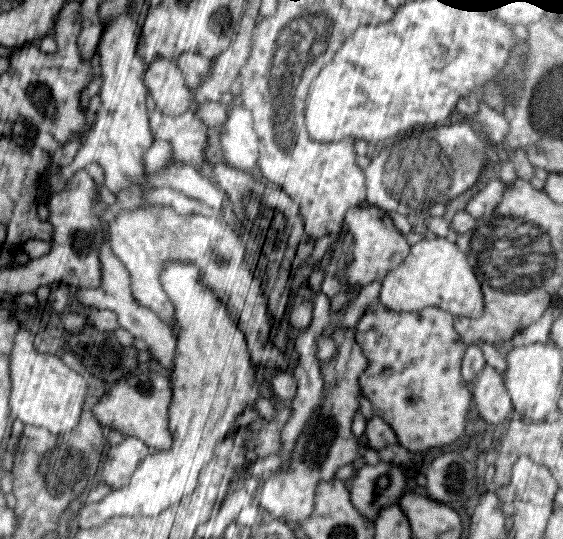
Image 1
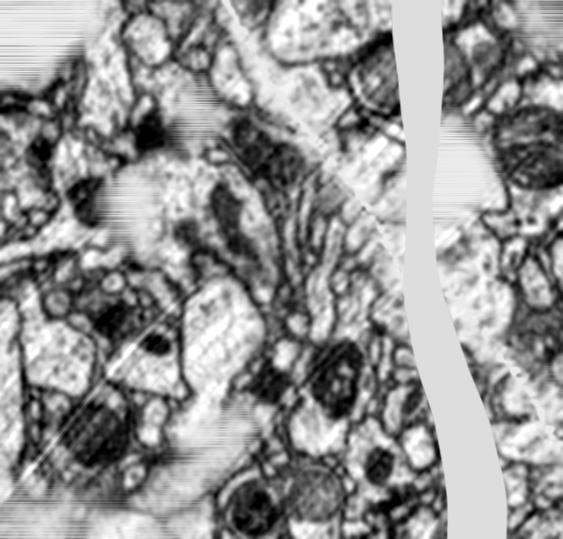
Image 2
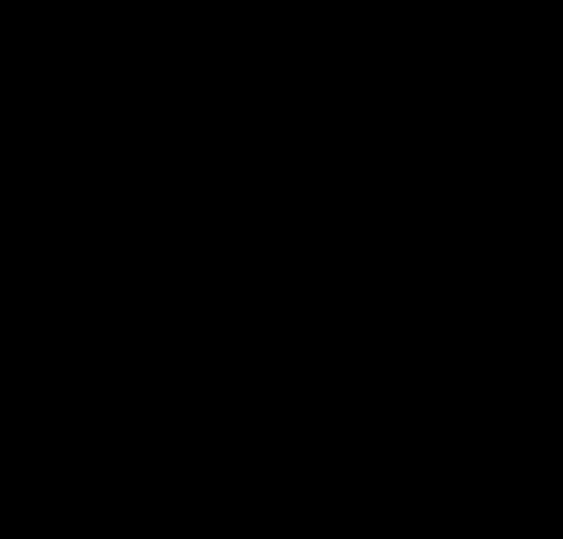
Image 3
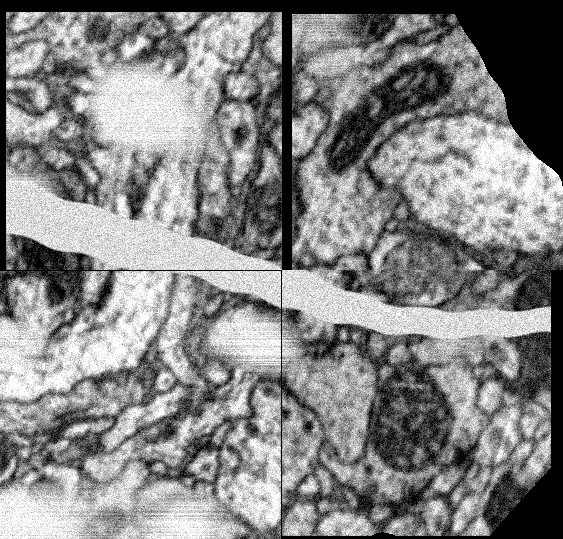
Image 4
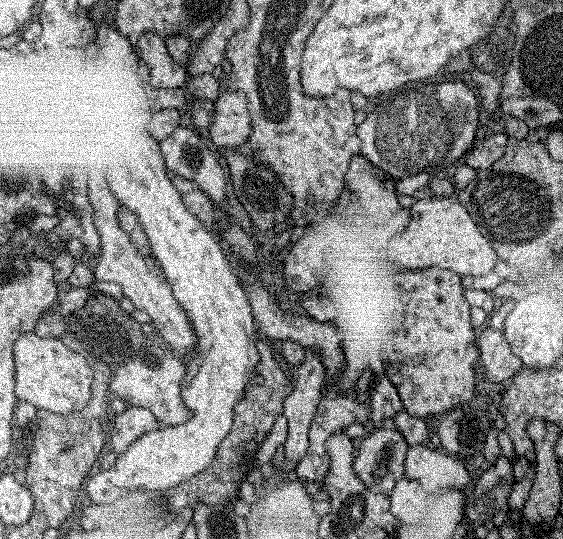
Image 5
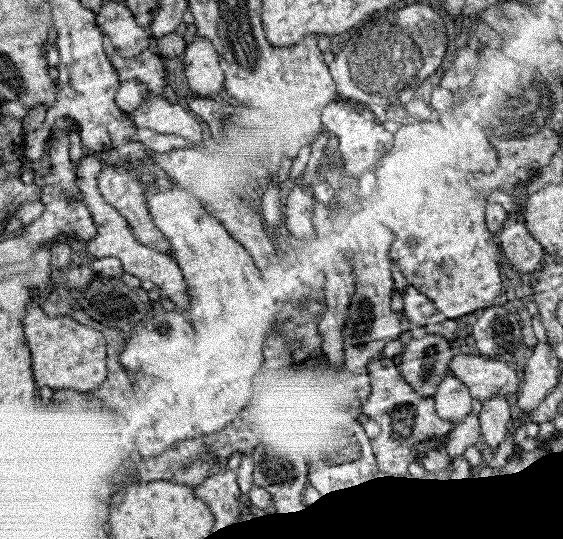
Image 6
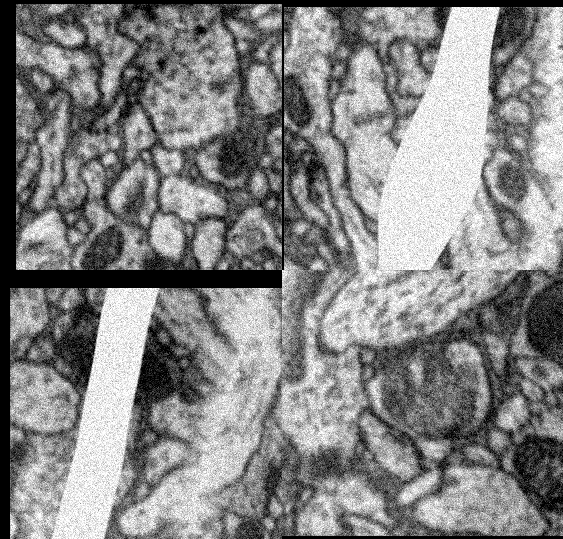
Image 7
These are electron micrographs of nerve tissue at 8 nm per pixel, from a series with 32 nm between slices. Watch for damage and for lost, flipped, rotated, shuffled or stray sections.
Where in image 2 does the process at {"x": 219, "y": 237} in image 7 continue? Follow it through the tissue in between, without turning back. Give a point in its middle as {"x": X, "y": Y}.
{"x": 514, "y": 479}

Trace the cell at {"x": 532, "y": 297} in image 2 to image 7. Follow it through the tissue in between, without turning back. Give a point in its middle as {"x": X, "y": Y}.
{"x": 267, "y": 98}

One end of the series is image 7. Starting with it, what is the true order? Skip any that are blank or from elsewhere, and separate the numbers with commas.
7, 5, 4, 6, 1, 2

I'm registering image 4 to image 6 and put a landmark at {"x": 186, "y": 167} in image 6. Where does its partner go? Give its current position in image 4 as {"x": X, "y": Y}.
{"x": 210, "y": 181}

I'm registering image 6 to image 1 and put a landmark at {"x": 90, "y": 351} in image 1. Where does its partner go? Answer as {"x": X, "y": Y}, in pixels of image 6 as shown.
{"x": 101, "y": 303}

